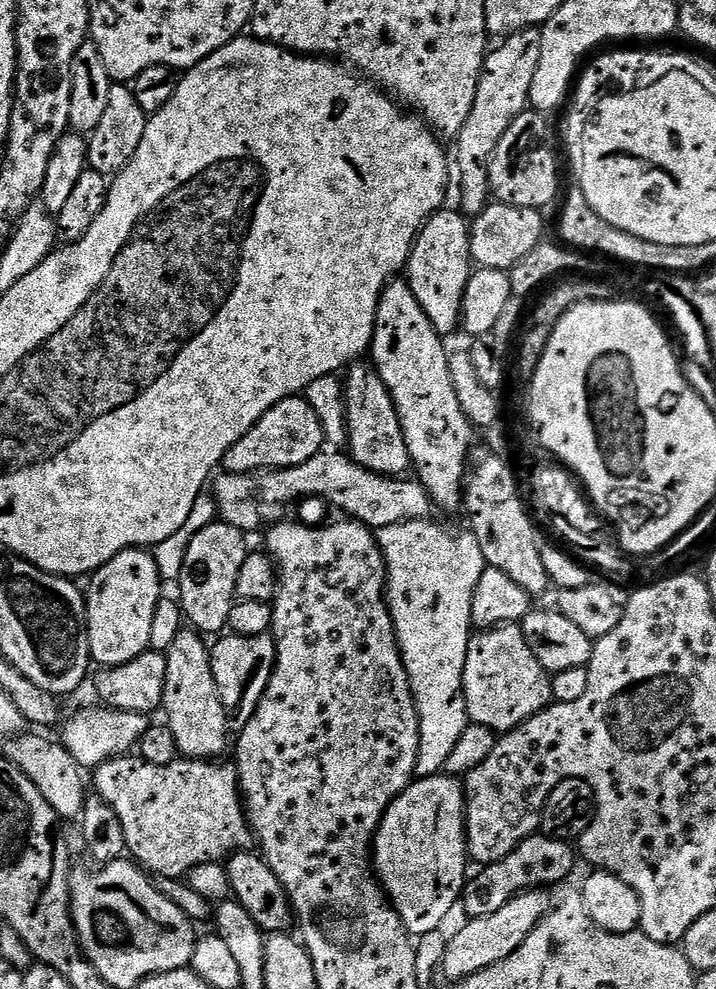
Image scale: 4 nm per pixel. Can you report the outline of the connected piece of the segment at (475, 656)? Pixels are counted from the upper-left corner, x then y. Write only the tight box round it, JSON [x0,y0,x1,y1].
[464,623,553,734]

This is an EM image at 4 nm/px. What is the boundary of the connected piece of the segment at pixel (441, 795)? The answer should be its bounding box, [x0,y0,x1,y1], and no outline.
[376,774,474,934]

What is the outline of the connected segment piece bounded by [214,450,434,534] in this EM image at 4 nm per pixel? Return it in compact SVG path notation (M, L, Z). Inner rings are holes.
M321 450L314 458L293 468L246 474L230 472L217 475L215 480L214 497L219 519L245 534L253 534L260 527L279 524L285 519L287 512L284 511L295 500L304 500L307 496L325 496L334 507L344 511L341 513L345 517L361 520L373 530L394 526L403 520L427 520L434 512L430 494L419 480L380 476L363 468L351 455L340 450Z

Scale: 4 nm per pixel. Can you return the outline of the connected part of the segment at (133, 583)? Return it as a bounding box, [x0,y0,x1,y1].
[86,548,162,668]

